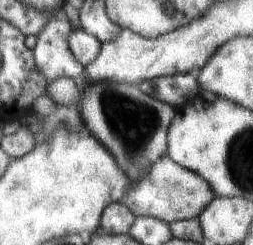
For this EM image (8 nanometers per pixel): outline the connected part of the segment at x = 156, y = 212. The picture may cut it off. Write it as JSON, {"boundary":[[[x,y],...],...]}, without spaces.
{"boundary":[[[165,155],[149,169],[147,175],[143,175],[143,179],[138,179],[135,185],[130,185],[123,203],[136,217],[153,217],[169,224],[197,218],[201,211],[212,204],[211,199],[213,190],[204,178],[184,169]]]}

